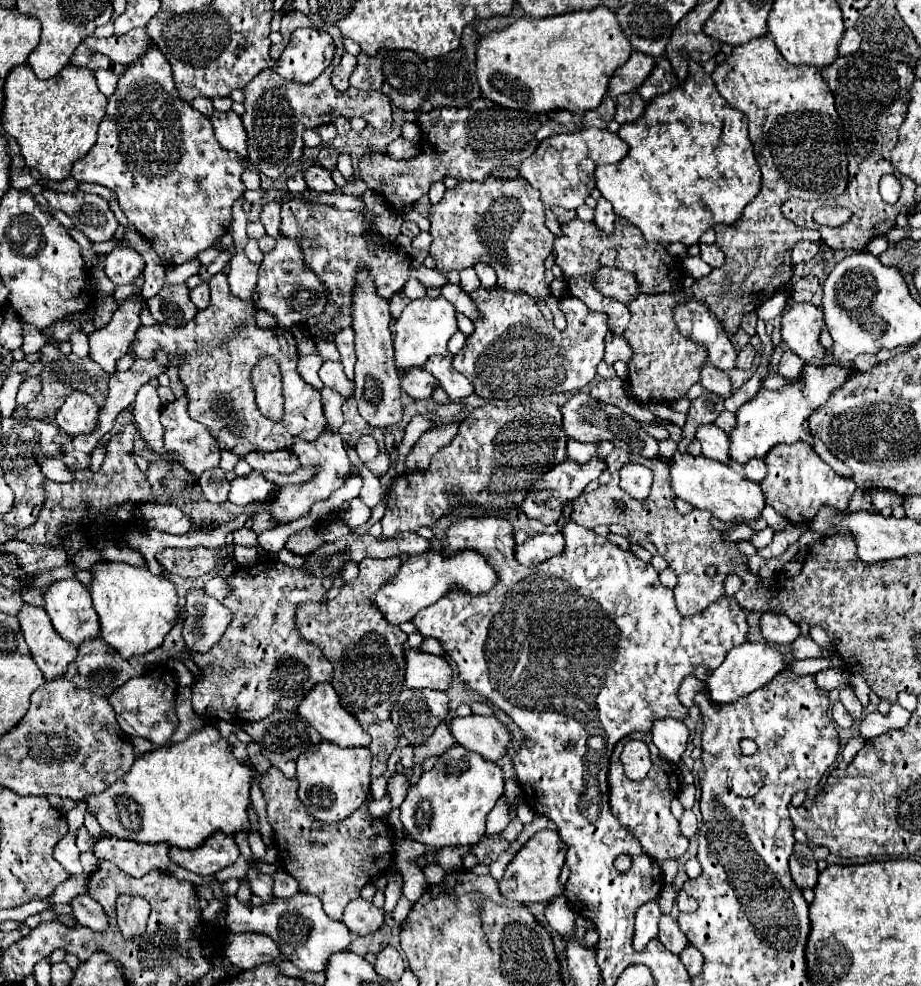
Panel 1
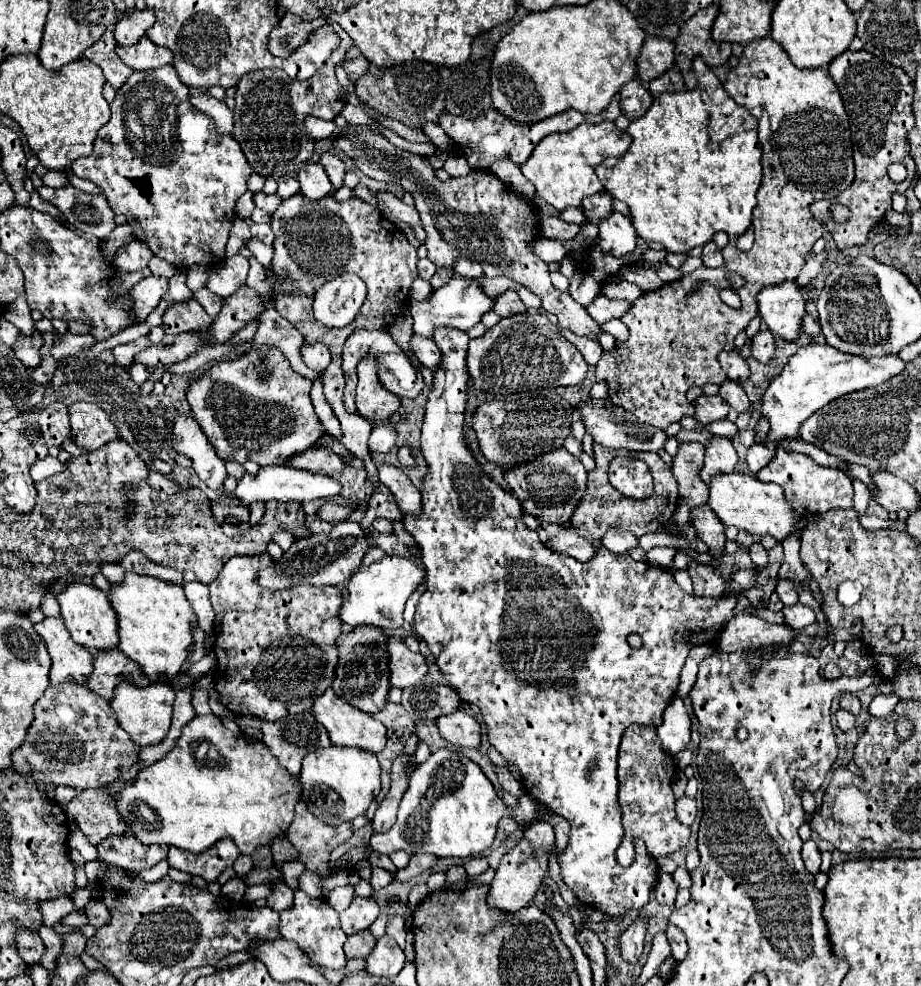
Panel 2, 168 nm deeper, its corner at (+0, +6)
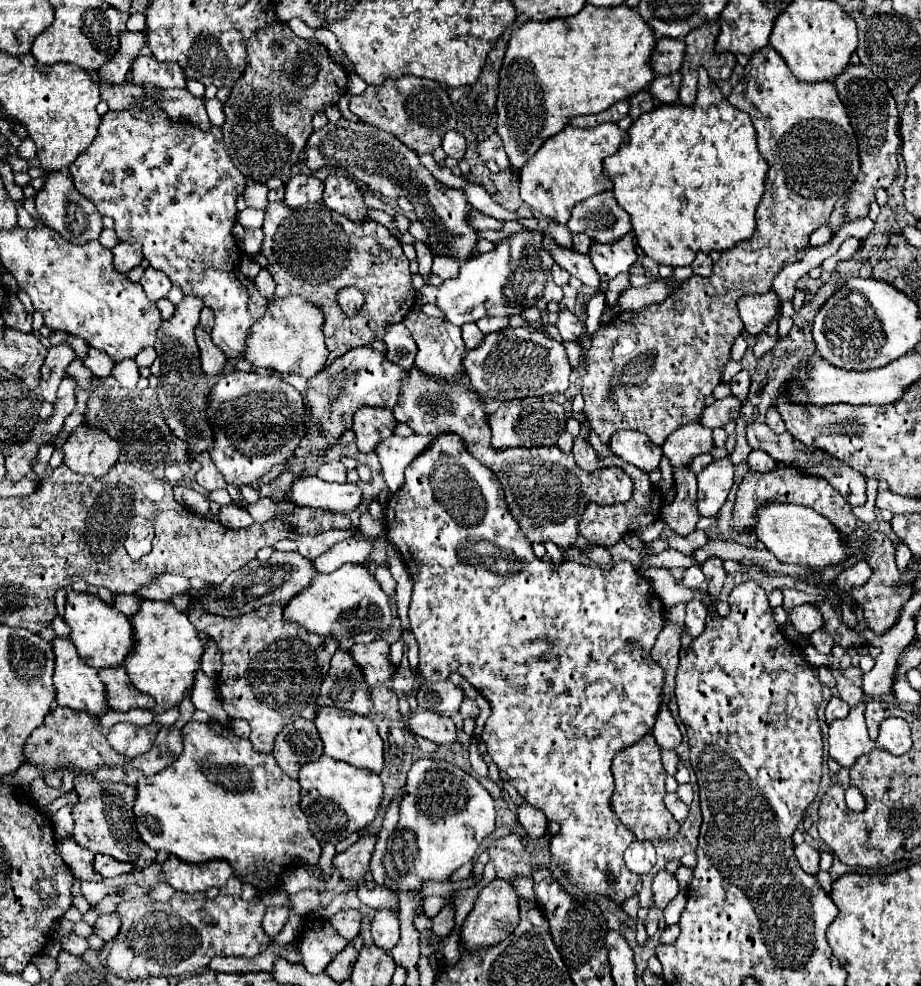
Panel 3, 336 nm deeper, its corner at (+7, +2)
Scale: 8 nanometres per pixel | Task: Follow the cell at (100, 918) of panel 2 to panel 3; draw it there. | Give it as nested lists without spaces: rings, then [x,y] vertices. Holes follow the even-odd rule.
[[[116,913],[112,915],[102,915],[98,917],[98,921],[94,923],[94,933],[98,937],[102,937],[104,941],[112,941],[120,931],[120,919]]]

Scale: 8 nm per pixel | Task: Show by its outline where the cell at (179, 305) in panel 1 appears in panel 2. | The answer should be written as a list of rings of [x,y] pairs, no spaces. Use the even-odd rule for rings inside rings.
[[[195,299],[169,307],[163,321],[165,321],[163,323],[165,333],[171,335],[187,331],[205,331],[211,325],[211,317],[203,311],[203,307]]]

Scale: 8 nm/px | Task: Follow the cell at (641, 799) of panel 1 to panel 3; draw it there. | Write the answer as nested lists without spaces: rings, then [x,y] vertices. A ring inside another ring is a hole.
[[[652,733],[644,735],[634,745],[624,747],[614,757],[612,773],[614,773],[614,783],[616,783],[616,789],[612,795],[612,811],[626,825],[626,829],[632,831],[638,841],[650,841],[650,843],[672,841],[678,835],[680,825],[664,807],[666,771],[660,759],[660,747],[656,747]]]

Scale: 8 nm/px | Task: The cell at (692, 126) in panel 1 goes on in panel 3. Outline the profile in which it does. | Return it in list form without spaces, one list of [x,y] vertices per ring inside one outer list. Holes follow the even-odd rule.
[[[698,67],[698,75],[698,97],[694,105],[656,105],[632,123],[626,147],[620,147],[616,155],[604,159],[604,173],[614,185],[612,193],[630,215],[642,251],[656,263],[670,267],[690,265],[698,251],[726,251],[750,239],[756,227],[754,213],[764,193],[766,161],[758,153],[750,117],[726,101],[702,67]]]

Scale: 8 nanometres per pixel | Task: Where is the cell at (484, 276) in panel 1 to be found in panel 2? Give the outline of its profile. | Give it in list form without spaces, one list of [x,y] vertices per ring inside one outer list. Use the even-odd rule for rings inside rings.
[[[459,259],[459,263],[455,263],[453,271],[463,277],[483,277],[483,269],[479,267],[479,263],[473,263],[469,259]]]

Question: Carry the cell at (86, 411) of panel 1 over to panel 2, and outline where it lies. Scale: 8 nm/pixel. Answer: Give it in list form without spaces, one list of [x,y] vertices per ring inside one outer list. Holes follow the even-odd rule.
[[[79,401],[69,407],[69,415],[71,415],[71,439],[85,451],[95,451],[119,437],[107,413],[93,403]]]

